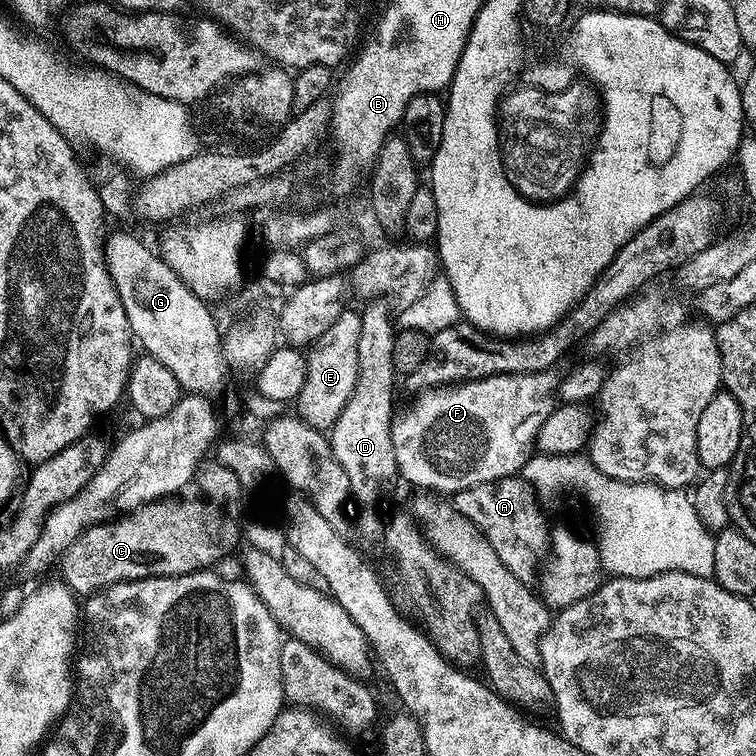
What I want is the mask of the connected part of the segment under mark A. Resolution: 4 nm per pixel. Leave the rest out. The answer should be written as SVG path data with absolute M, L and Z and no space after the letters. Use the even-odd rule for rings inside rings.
M523 474L458 490L451 493L450 499L458 514L466 514L466 518L470 518L470 522L482 530L486 542L494 546L494 554L502 558L506 570L510 570L514 578L526 585L531 585L537 579L538 561L545 555L550 542L550 524L544 521L544 512L540 509L542 504L534 486Z

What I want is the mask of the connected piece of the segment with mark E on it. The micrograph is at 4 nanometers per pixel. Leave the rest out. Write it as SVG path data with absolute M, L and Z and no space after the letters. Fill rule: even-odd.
M341 311L340 317L315 340L307 349L305 362L305 382L294 401L295 415L305 420L311 428L331 429L338 414L346 406L354 386L358 382L358 333L362 331L361 313Z

